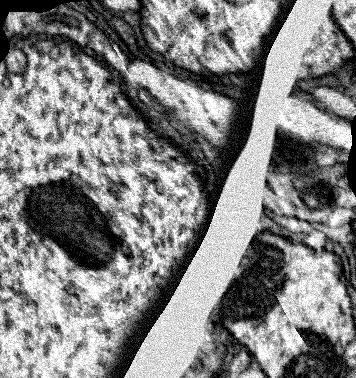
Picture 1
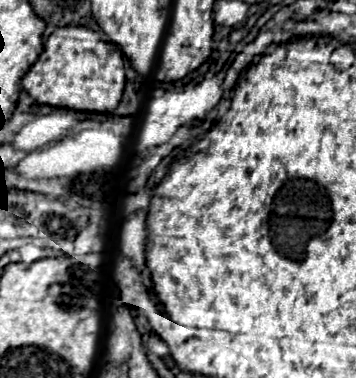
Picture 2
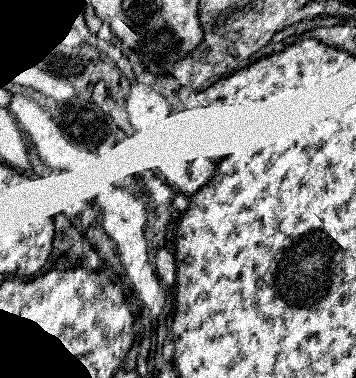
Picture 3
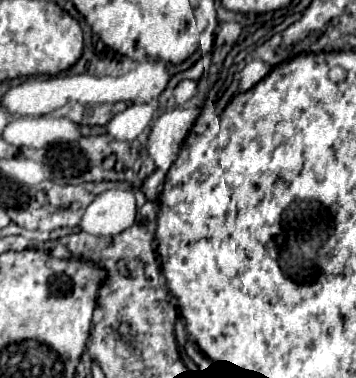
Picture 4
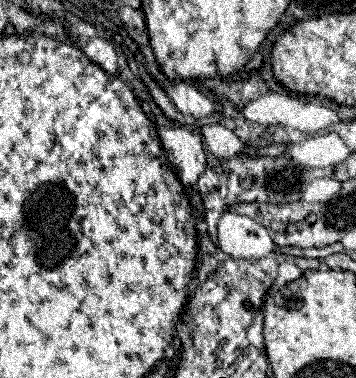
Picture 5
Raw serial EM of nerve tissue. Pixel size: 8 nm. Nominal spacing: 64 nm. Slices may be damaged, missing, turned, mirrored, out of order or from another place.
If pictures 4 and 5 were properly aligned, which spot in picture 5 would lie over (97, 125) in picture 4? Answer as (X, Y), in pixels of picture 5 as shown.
(255, 143)

